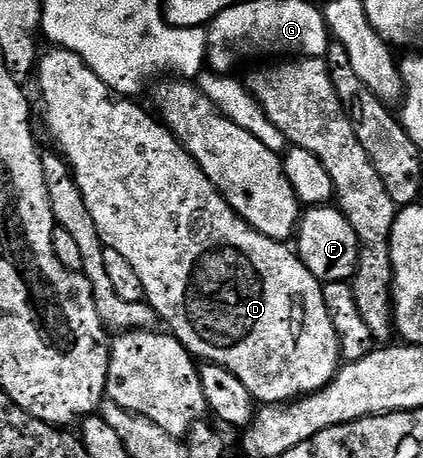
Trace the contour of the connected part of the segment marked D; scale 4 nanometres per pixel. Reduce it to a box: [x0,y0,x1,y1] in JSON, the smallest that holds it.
[34,46,342,405]

